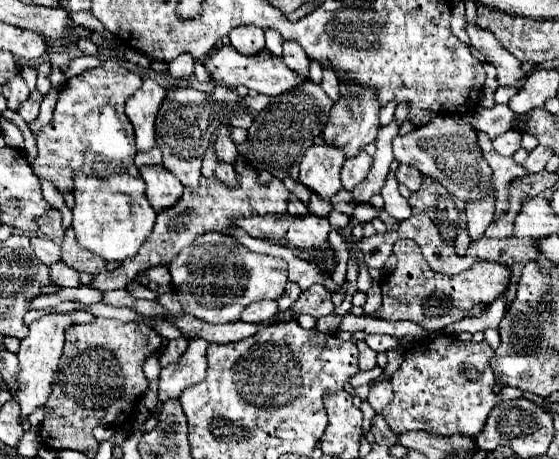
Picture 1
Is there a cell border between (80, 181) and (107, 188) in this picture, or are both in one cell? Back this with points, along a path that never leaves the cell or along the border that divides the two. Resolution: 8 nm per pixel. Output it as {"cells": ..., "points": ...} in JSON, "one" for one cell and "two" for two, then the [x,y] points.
{"cells":"one","points":[[93,186]]}

